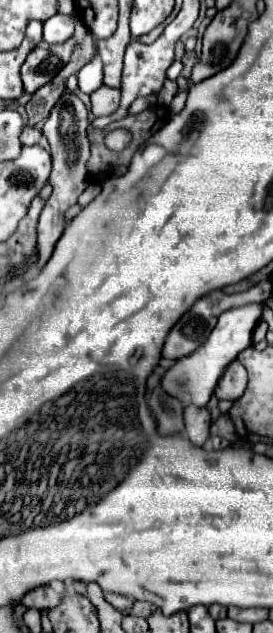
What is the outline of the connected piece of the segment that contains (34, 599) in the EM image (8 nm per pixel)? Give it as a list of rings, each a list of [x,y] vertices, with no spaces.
[[[39,586],[39,588],[35,588],[35,590],[29,590],[29,592],[23,596],[21,604],[27,606],[27,608],[47,610],[47,608],[51,608],[51,606],[57,606],[57,604],[59,604],[59,598],[61,598],[61,594],[55,592],[51,586]]]

